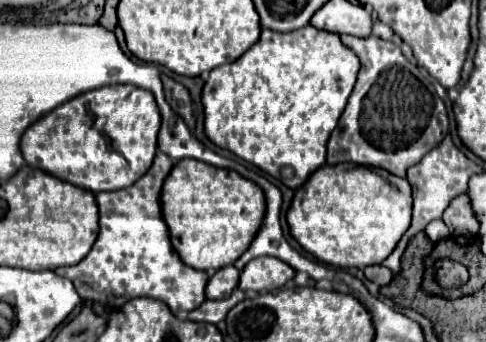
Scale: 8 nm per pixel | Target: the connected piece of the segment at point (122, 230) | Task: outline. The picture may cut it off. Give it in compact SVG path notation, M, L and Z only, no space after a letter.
M158 153L152 167L132 187L96 195L100 211L100 233L92 251L72 267L56 269L58 275L68 277L82 299L120 307L128 299L152 297L164 301L174 315L190 313L206 299L204 287L208 275L186 267L176 251L172 251L166 225L160 213L160 191L164 177L172 169L172 159Z

